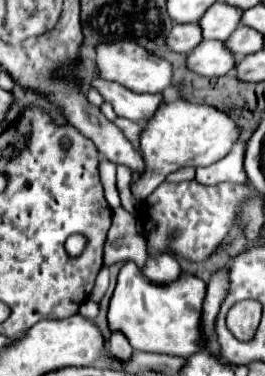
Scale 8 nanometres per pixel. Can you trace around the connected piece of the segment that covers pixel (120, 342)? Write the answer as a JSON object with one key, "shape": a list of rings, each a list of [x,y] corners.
{"shape":[[[113,330],[113,332],[111,332],[109,348],[111,348],[111,354],[113,354],[115,358],[121,358],[121,360],[129,358],[131,352],[133,352],[133,348],[131,348],[127,336],[125,336],[123,332],[119,332],[119,330]]]}

